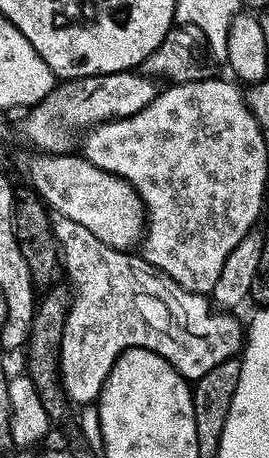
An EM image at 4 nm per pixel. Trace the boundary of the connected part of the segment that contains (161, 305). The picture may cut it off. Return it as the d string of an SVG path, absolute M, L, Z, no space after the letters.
M58 214L52 216L52 221L53 232L63 256L63 271L69 274L68 282L75 292L59 348L59 374L70 403L82 405L98 402L101 387L111 373L111 365L115 365L117 358L128 347L142 347L159 353L159 357L166 359L184 379L190 381L203 378L211 373L211 369L215 369L215 365L242 354L243 323L233 316L236 314L221 309L209 312L211 303L204 294L174 290L158 272L146 269L144 258L136 254L133 256L129 251L116 251L111 245L103 245L103 241L99 241L91 229L79 225L79 221L71 221L71 217Z

